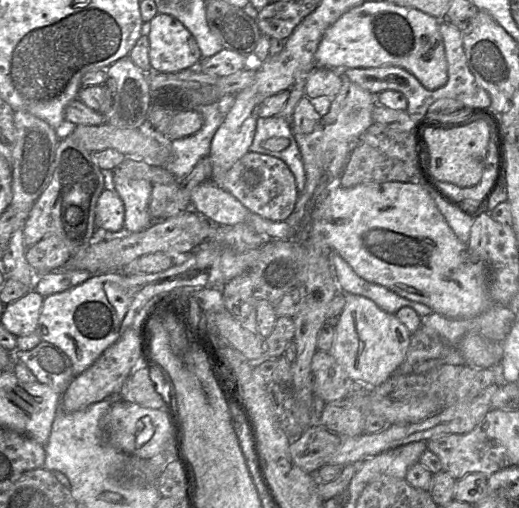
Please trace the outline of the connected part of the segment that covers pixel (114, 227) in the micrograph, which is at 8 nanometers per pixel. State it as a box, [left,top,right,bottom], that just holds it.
[96,187,125,233]

